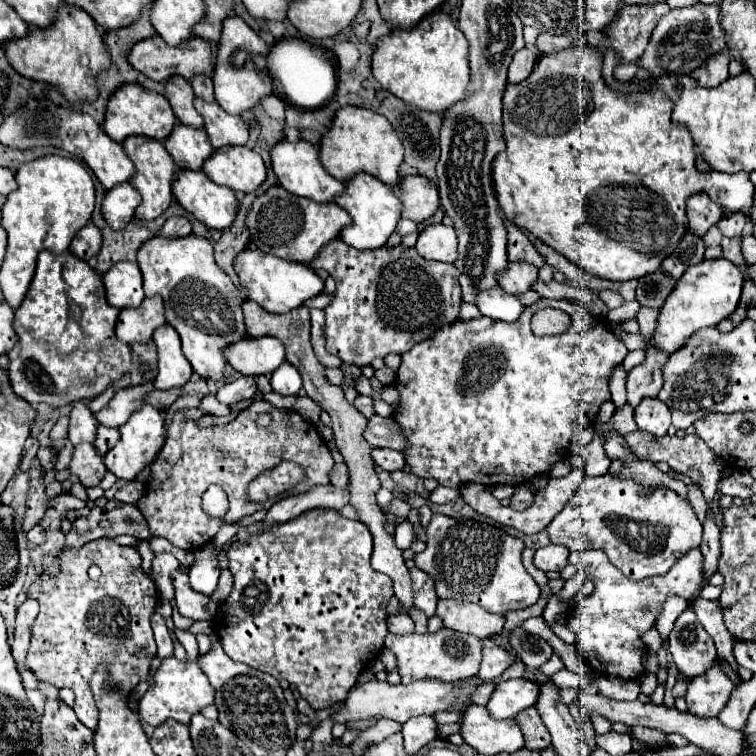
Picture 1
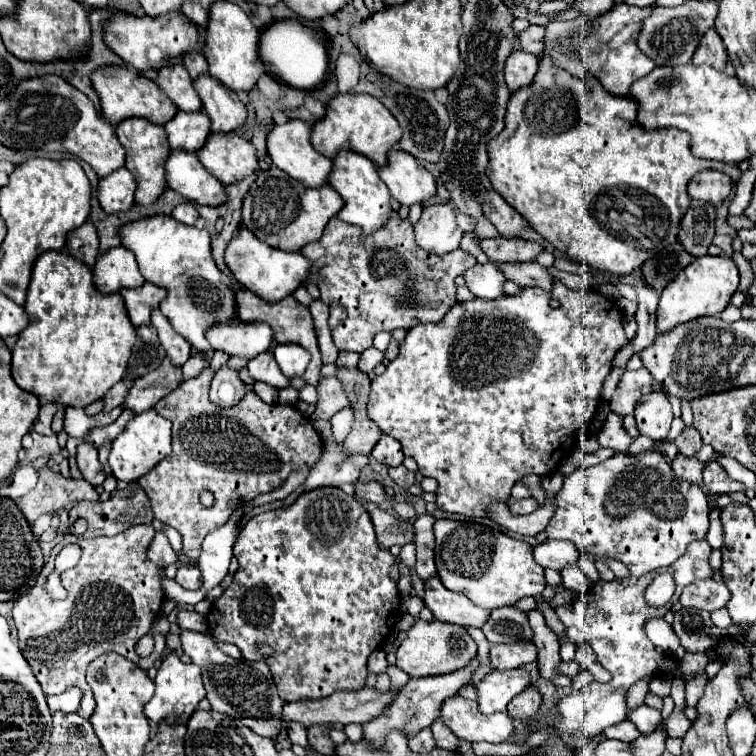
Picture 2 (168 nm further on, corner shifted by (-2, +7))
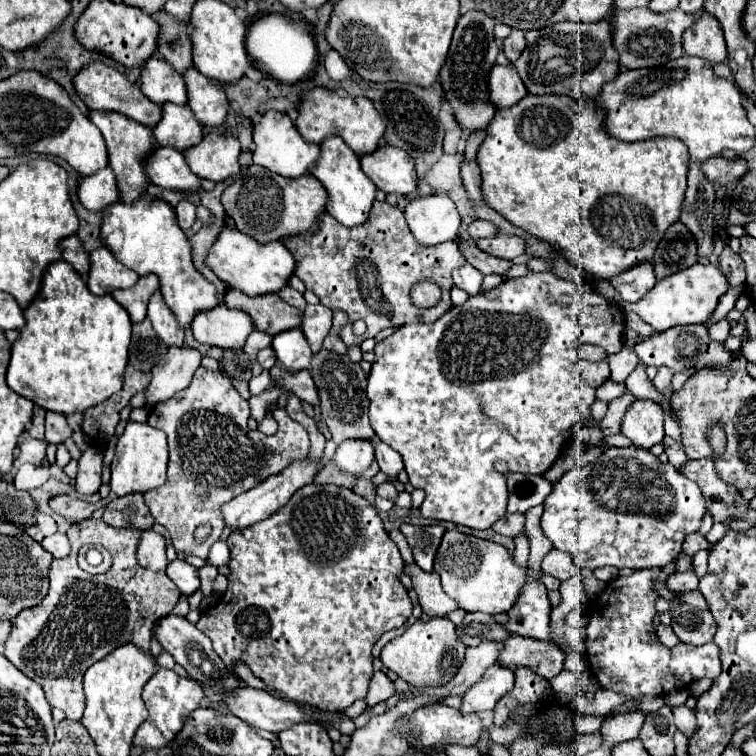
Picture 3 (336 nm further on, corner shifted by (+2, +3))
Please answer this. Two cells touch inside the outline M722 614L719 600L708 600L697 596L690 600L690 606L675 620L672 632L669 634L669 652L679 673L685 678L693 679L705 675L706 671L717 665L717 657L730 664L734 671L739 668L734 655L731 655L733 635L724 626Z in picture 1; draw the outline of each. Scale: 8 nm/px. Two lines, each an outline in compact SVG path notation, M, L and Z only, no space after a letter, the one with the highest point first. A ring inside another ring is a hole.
M695 597L690 600L690 606L693 607L695 616L699 623L702 623L704 630L714 639L717 648L717 657L721 661L730 664L734 671L737 671L739 664L735 663L734 655L731 655L733 635L724 626L723 613L719 600L708 600L702 597Z
M687 607L675 620L669 634L669 652L685 678L703 676L717 665L714 639L699 623L693 607Z

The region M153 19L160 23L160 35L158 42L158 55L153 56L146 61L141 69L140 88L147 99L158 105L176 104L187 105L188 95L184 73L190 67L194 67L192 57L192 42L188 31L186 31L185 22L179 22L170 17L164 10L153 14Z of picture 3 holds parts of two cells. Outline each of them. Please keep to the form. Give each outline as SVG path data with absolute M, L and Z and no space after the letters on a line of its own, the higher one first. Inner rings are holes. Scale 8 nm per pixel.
M164 10L153 14L153 19L160 23L158 55L172 68L183 75L190 67L194 67L192 42L185 22L170 17Z
M161 56L148 59L141 70L139 85L147 99L158 105L187 105L184 76L179 75Z

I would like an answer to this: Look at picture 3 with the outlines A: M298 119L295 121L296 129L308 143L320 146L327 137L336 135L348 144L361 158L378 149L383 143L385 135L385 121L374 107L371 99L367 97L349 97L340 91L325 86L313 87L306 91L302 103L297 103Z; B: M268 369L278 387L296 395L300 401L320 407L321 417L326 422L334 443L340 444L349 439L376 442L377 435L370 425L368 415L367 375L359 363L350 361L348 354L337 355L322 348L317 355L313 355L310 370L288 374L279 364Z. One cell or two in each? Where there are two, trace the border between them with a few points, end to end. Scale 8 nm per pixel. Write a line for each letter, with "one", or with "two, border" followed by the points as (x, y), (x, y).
A: one
B: two, border (309, 370), (311, 379), (318, 391), (319, 405)

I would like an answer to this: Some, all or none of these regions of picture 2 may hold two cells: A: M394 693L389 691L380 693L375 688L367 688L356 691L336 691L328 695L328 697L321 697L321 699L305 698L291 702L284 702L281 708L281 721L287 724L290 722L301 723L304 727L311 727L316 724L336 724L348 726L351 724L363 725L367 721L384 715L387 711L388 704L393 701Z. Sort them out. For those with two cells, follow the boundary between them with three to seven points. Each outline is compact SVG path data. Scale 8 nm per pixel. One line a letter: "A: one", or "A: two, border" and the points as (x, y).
A: one

